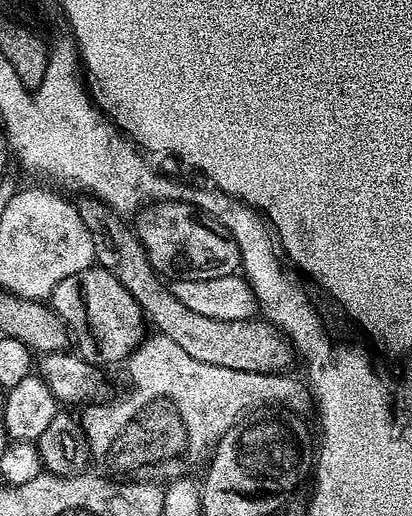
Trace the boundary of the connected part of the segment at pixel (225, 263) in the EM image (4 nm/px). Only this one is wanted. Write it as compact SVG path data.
M185 201L149 204L137 216L137 237L154 270L170 279L202 280L235 274L242 263L240 248L220 222Z

